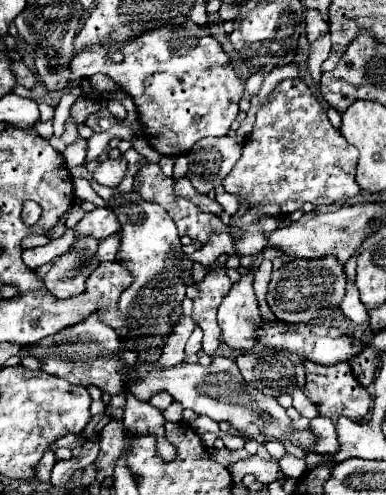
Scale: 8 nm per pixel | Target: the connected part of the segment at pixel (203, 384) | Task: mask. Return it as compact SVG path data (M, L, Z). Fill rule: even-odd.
M94 318L84 320L76 326L64 328L48 338L38 340L36 344L28 346L30 356L34 356L44 372L64 378L70 384L80 384L84 388L96 386L110 396L116 394L132 394L142 402L148 402L158 392L168 392L176 402L184 408L194 410L196 414L206 414L212 420L230 422L232 428L242 430L246 438L254 438L258 432L264 432L266 438L278 438L284 442L288 438L292 444L300 448L308 448L314 444L314 436L310 430L294 432L290 428L290 418L286 410L270 396L264 396L260 390L246 384L238 372L238 366L230 358L216 356L210 366L200 364L176 364L170 368L160 368L152 362L142 364L124 364L122 362L122 342L116 338L114 330Z

